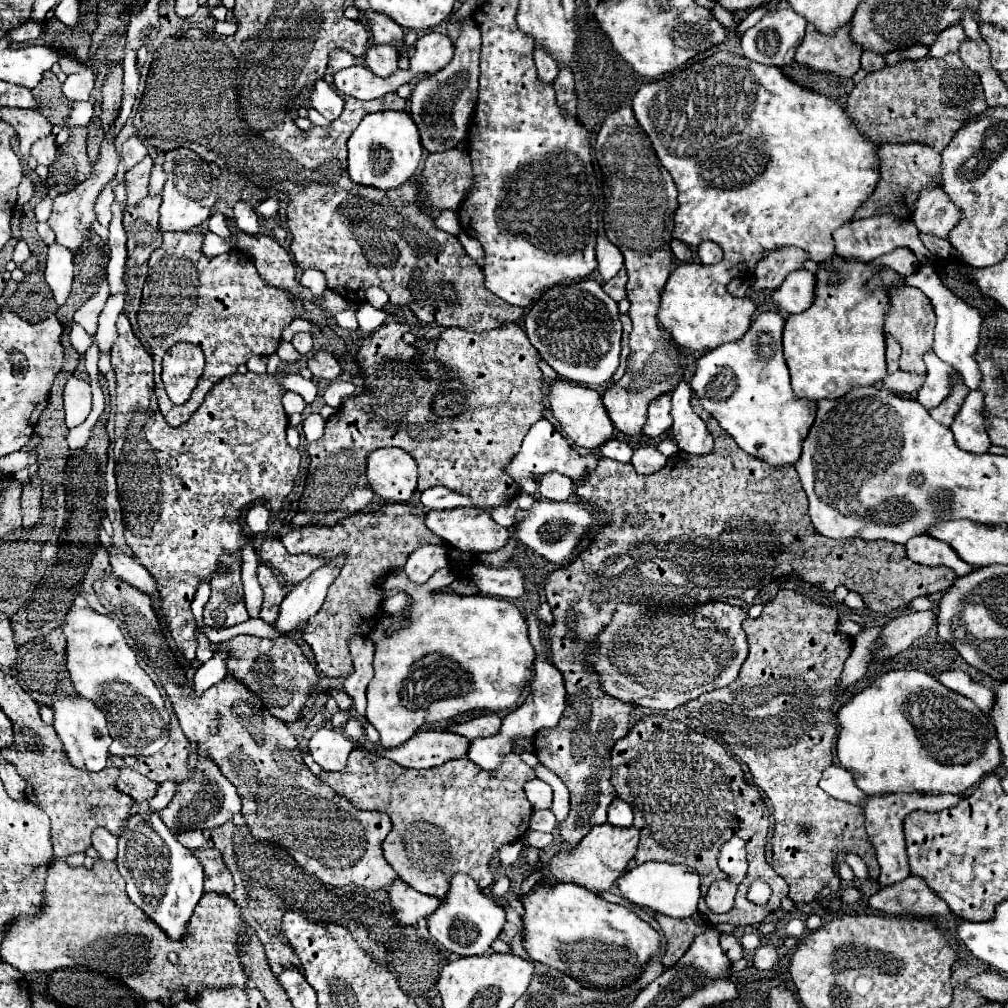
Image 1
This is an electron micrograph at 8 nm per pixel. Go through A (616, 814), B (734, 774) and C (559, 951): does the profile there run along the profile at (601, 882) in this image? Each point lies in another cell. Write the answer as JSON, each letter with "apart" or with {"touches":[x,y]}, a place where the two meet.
{"A":{"touches":[618,825]},"B":{"touches":[639,839]},"C":{"touches":[570,882]}}

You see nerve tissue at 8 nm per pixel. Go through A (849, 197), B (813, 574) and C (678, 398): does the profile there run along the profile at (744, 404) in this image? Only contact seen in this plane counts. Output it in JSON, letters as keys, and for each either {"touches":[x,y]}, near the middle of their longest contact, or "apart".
{"A":{"touches":[736,339]},"B":{"touches":[733,440]},"C":{"touches":[690,387]}}

